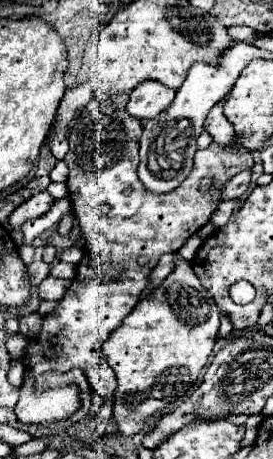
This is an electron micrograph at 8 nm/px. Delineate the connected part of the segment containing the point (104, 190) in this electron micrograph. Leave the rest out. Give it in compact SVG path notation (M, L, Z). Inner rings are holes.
M128 94L110 96L104 102L94 98L70 128L70 150L64 162L70 168L66 186L68 196L72 196L72 212L86 240L84 258L76 266L76 282L82 284L70 286L54 312L44 316L46 322L42 322L42 334L38 334L38 338L28 338L28 348L24 350L26 382L22 386L24 390L20 388L16 406L16 416L24 424L60 422L80 408L80 392L76 386L36 390L30 381L48 370L67 372L72 369L70 360L106 360L102 346L140 302L140 294L148 284L150 272L158 266L160 256L178 252L182 244L210 220L220 204L218 186L224 186L232 176L254 166L252 154L246 148L218 146L212 142L208 148L196 152L194 168L182 186L166 196L146 192L136 176L142 122L126 114L126 102ZM204 176L214 178L214 188L206 194L198 190ZM124 188L130 188L132 192L124 194ZM104 262L128 262L128 270L118 282L86 286L84 282L94 280L90 274L96 274L98 266Z

